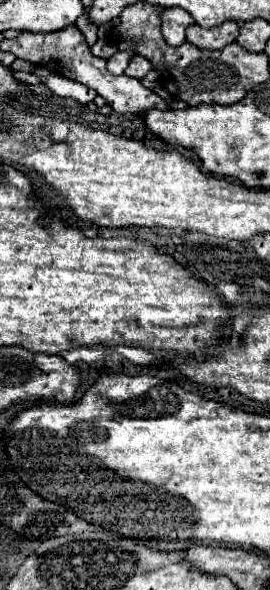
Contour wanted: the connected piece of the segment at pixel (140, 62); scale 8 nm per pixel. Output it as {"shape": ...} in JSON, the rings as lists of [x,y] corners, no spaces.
{"shape":[[[137,55],[137,57],[133,57],[133,61],[129,63],[129,67],[125,69],[125,75],[135,77],[135,79],[143,79],[151,69],[153,69],[153,67],[151,67],[151,61],[145,59],[145,57],[141,57],[141,55]]]}

